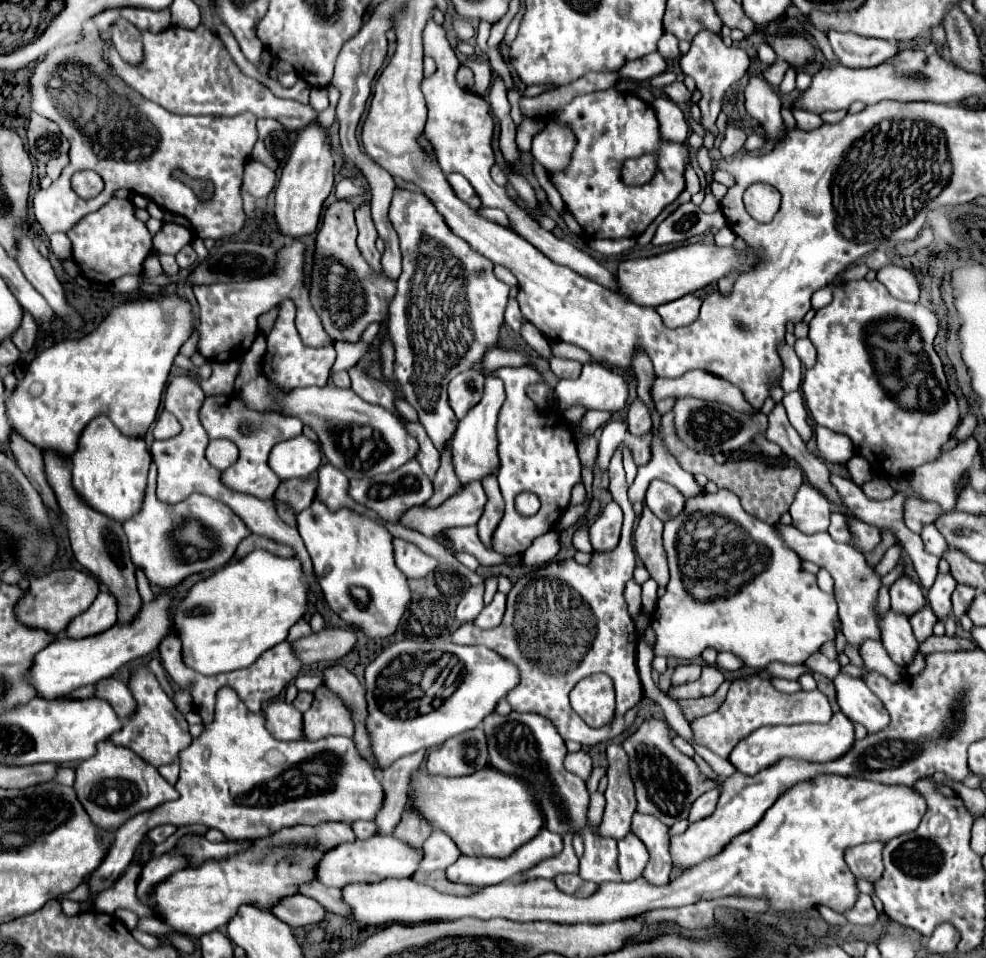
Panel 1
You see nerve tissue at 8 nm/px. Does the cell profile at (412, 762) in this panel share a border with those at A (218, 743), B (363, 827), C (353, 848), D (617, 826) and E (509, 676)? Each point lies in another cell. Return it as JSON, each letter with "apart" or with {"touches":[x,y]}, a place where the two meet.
{"A":{"touches":[383,795]},"B":{"touches":[376,826]},"C":{"touches":[385,834]},"D":"apart","E":{"touches":[404,756]}}

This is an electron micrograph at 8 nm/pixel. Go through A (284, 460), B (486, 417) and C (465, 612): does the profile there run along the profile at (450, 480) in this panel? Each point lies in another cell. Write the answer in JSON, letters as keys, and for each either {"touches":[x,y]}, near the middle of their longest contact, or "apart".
{"A":"apart","B":{"touches":[453,468]},"C":"apart"}

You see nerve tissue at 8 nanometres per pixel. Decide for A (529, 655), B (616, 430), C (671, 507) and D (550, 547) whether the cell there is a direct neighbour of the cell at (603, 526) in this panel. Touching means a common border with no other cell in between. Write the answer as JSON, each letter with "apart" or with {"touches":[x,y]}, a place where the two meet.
{"A":{"touches":[620,531]},"B":"apart","C":"apart","D":"apart"}

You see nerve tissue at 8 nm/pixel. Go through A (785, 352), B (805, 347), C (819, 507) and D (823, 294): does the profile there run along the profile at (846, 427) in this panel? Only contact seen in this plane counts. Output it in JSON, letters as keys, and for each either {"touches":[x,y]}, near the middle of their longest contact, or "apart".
{"A":{"touches":[801,380]},"B":{"touches":[815,351]},"C":"apart","D":{"touches":[830,301]}}

